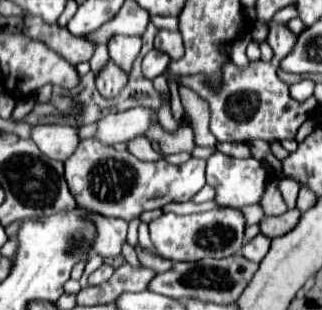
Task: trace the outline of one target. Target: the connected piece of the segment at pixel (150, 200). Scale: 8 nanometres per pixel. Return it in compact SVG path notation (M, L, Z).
M82 139L76 153L66 159L66 181L68 187L76 199L76 203L80 207L88 207L88 211L96 211L98 215L104 217L120 217L126 223L130 223L132 219L138 219L138 215L142 211L152 211L152 209L162 209L168 203L186 203L192 201L192 197L206 185L206 161L204 159L196 159L190 157L184 163L172 165L164 159L160 161L140 161L136 159L132 153L128 151L116 151L108 145L102 145L96 139Z

